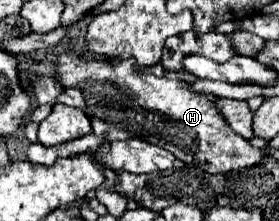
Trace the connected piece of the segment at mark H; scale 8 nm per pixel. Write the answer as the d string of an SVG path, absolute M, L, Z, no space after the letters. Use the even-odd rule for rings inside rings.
M63 52L55 62L55 80L63 88L55 102L81 108L91 120L93 132L107 140L129 140L133 136L161 146L187 166L209 174L257 166L263 152L235 134L215 106L213 94L197 94L179 80L157 78L149 70L137 68L133 60L81 60L73 52Z

